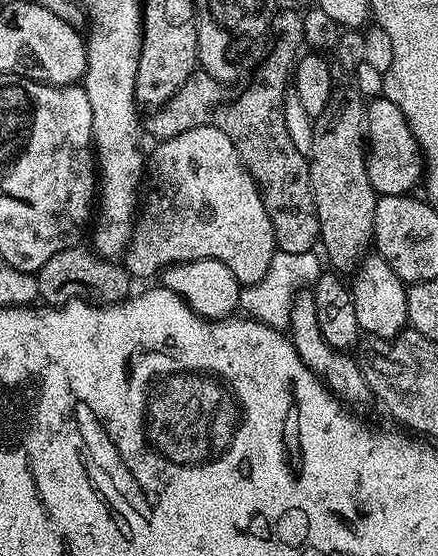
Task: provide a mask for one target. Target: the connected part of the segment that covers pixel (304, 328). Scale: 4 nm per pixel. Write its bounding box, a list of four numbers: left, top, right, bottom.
[289,291,373,411]

